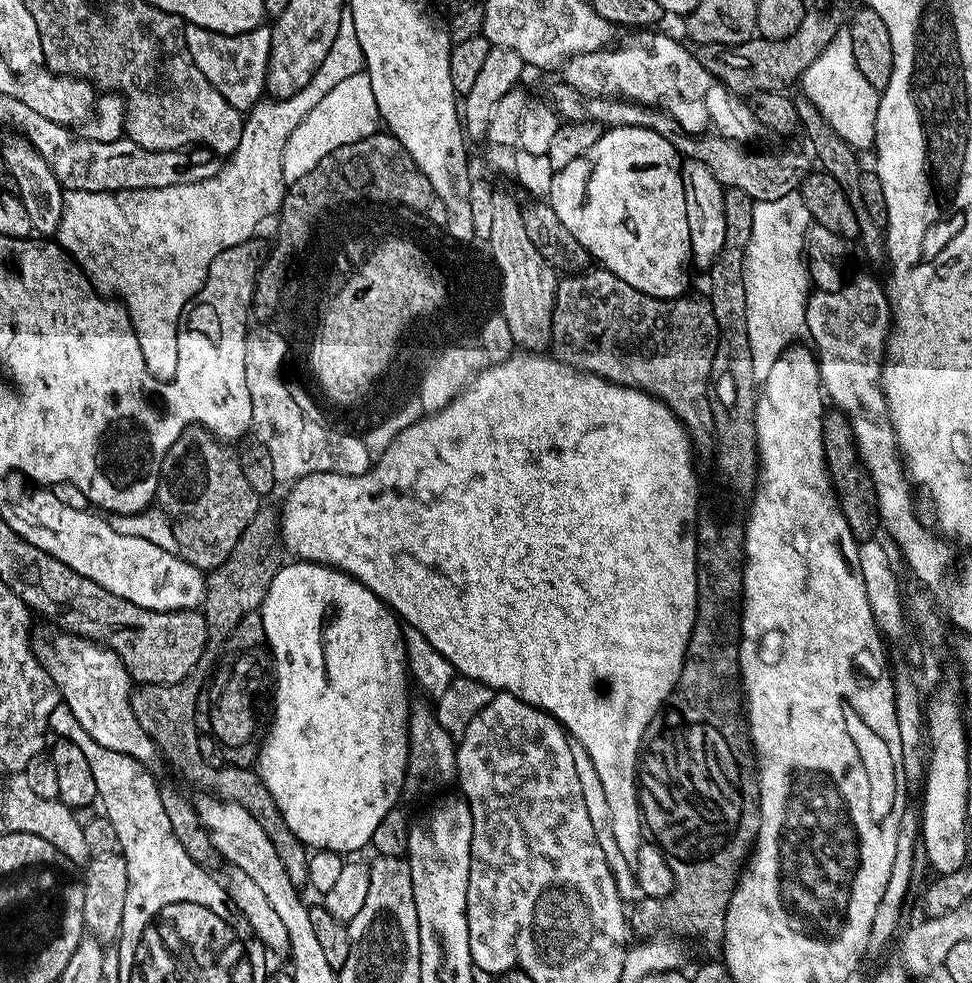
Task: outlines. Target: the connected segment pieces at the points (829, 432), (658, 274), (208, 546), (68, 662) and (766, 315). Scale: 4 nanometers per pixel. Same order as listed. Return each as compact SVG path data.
M837 408L829 409L825 413L822 446L824 460L828 463L828 477L832 480L832 490L836 493L836 501L839 502L842 514L846 518L846 526L850 526L850 534L857 542L877 539L882 525L872 480L866 474L864 464L861 463L860 455L856 450L854 430L843 412Z
M638 126L601 131L598 142L594 142L582 158L574 158L570 166L555 173L546 200L558 214L559 221L586 248L591 259L599 267L622 278L622 282L634 286L634 290L663 300L676 300L689 291L688 268L692 264L692 251L682 157L669 140L662 138L662 134Z
M199 426L187 428L178 438L178 442L174 442L171 453L162 462L162 470L158 478L155 503L159 511L167 517L168 523L172 525L179 548L178 555L201 570L222 566L222 562L230 558L234 546L238 546L238 538L242 538L246 526L250 526L250 522L262 507L261 496L242 475L239 455L228 448L231 447L217 440L207 428Z
M56 634L49 644L38 648L38 659L56 683L62 703L74 718L78 718L78 726L82 726L98 746L126 754L142 765L151 765L158 744L147 736L134 716L131 709L134 681L116 652L80 636Z
M799 191L774 198L774 202L754 203L754 230L750 230L750 246L744 259L744 277L746 278L746 334L750 334L750 358L754 362L754 374L757 381L763 382L770 374L774 362L780 355L793 347L808 327L806 310L810 295L810 271L806 259L808 229L812 224L810 210L802 202Z

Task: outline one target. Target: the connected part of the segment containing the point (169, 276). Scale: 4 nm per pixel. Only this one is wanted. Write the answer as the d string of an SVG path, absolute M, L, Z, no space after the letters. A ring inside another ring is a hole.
M345 10L342 14L342 22L338 26L338 34L334 37L334 46L330 46L330 54L326 54L326 58L322 62L322 66L314 74L314 78L303 88L297 96L292 97L287 102L268 102L263 105L264 113L261 116L252 116L256 114L248 114L244 116L244 129L242 130L242 142L238 142L238 146L234 149L231 156L227 157L226 163L221 167L220 171L213 177L206 178L205 181L190 182L186 185L165 186L162 189L139 188L138 190L130 190L129 192L91 192L90 190L74 190L73 192L65 191L64 205L62 206L61 224L57 228L54 235L58 241L59 247L63 248L69 256L75 260L81 272L88 277L88 281L95 287L96 291L108 298L115 298L119 303L123 304L124 309L128 312L130 322L134 326L134 334L138 334L138 346L142 346L142 358L146 358L146 366L150 370L150 374L154 374L154 378L172 382L175 378L175 371L178 365L178 330L181 316L184 309L188 307L193 298L203 288L203 284L207 280L207 272L210 270L210 264L214 262L214 258L218 258L218 254L222 254L222 250L230 250L230 246L238 246L239 244L247 244L253 239L252 236L260 228L260 223L267 216L275 217L280 211L281 204L284 203L284 193L286 191L286 183L283 178L282 162L283 150L286 148L287 139L290 134L297 129L298 124L306 118L306 114L313 110L314 106L330 93L338 82L345 81L350 75L358 74L365 71L364 55L362 54L362 46L358 46L358 34L354 34L354 18L352 13Z

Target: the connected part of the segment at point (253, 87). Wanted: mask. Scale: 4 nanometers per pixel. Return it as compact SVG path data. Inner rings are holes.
M190 24L185 27L184 33L190 58L194 58L194 66L202 70L206 82L210 82L210 86L214 86L214 90L218 90L218 94L226 98L231 108L236 108L244 114L255 109L252 107L256 103L261 103L260 95L265 95L268 82L271 27L261 26L242 34L222 34Z

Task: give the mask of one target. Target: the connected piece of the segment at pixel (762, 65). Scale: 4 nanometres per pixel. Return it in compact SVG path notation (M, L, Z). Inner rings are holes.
M805 11L802 26L785 40L766 40L753 38L741 44L702 44L695 49L698 62L715 80L721 80L725 86L741 98L751 97L753 92L783 92L791 89L800 76L826 50L833 38L841 32L842 20L832 12Z

